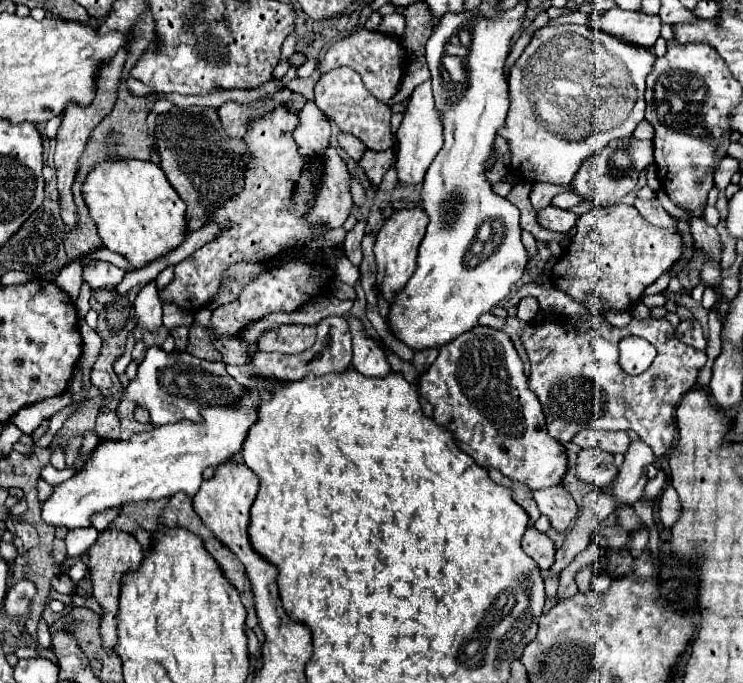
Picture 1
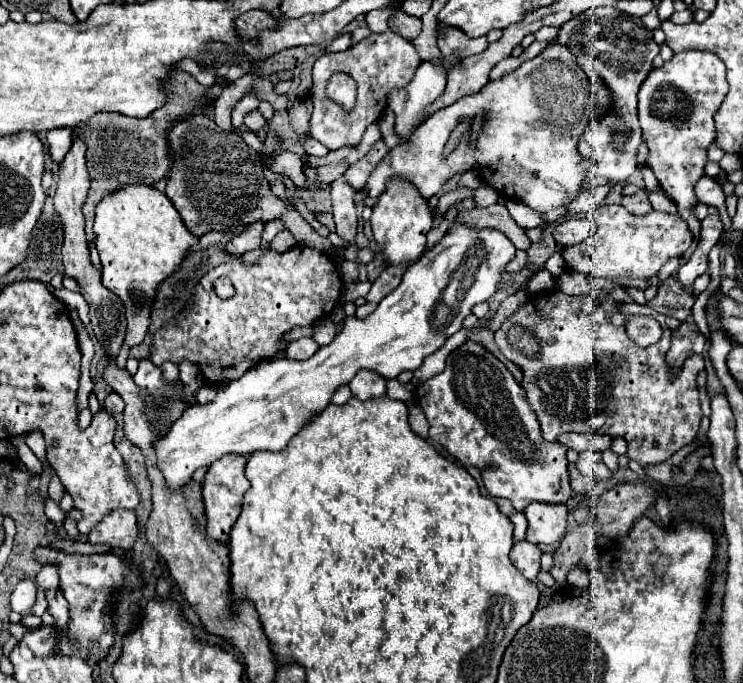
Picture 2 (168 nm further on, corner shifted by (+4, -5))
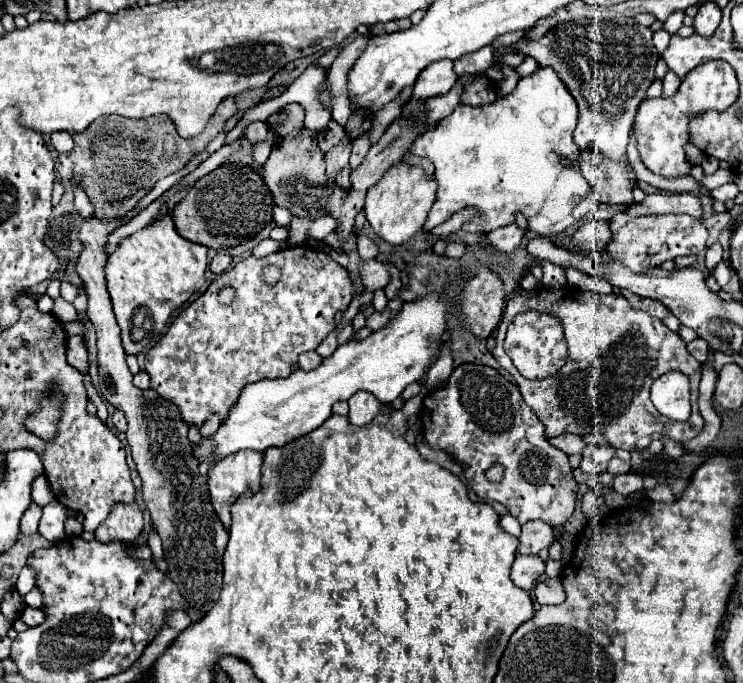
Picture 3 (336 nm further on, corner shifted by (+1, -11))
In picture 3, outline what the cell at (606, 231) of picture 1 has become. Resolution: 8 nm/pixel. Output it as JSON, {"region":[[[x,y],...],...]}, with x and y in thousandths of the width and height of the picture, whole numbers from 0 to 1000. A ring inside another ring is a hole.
{"region":[[[834,307],[821,322],[824,351],[818,354],[816,366],[808,372],[813,381],[837,384],[851,398],[875,398],[886,392],[896,381],[907,381],[910,375],[923,372],[942,372],[950,366],[953,337],[945,331],[942,322],[934,322],[923,313],[899,313],[899,316],[845,316],[845,310]]]}

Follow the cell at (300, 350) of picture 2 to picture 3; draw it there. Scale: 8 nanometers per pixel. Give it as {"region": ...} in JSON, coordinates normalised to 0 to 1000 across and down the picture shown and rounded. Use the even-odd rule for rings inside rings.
{"region":[[[423,512],[409,515],[409,518],[404,518],[404,524],[401,524],[401,536],[404,536],[404,539],[412,539],[412,542],[425,539],[431,530],[433,530],[433,524],[431,524],[428,515],[423,515]]]}

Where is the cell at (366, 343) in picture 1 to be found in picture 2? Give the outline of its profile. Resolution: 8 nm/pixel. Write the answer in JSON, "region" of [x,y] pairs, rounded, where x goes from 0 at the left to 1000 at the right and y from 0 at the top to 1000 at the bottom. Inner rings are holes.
{"region":[[[486,542],[486,548],[480,548],[480,553],[475,553],[475,559],[470,559],[470,568],[475,574],[475,580],[486,589],[491,586],[502,586],[518,577],[518,556],[510,548],[499,548],[497,542]]]}

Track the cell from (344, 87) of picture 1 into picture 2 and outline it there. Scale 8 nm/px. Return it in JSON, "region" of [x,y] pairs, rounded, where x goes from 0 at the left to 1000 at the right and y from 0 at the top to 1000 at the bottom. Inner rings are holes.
{"region":[[[451,108],[440,126],[440,138],[470,161],[470,158],[475,158],[480,129],[475,126],[475,117],[467,108]]]}

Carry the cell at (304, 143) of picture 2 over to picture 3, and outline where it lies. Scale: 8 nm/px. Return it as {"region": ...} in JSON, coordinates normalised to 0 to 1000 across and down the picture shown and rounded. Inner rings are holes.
{"region":[[[339,179],[339,182],[334,182],[331,184],[331,193],[328,193],[328,199],[336,205],[336,208],[366,208],[371,199],[366,196],[366,190],[361,190],[358,187],[358,182],[355,179]]]}

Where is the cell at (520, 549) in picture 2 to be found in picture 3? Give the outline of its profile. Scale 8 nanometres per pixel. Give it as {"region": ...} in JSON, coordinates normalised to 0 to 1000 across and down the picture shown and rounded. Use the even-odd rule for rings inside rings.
{"region":[[[694,811],[694,820],[689,826],[689,840],[686,840],[694,858],[700,858],[708,867],[716,867],[729,840],[732,840],[732,820],[727,814]]]}

